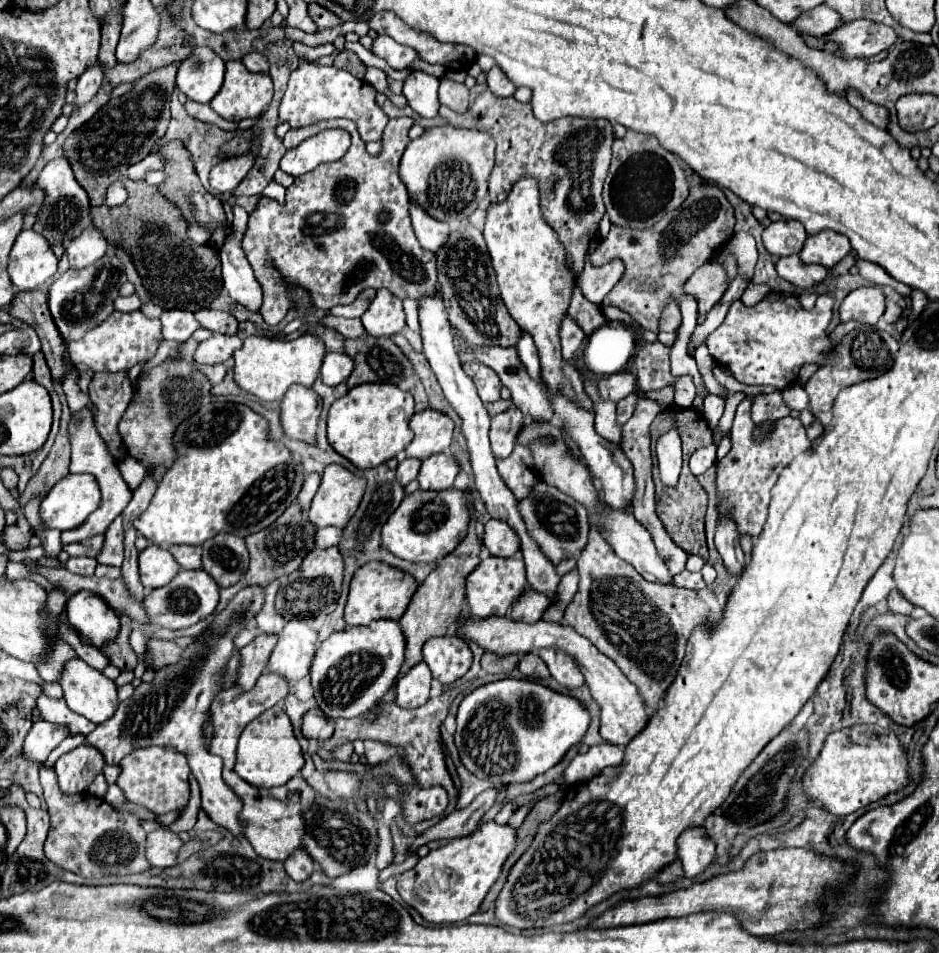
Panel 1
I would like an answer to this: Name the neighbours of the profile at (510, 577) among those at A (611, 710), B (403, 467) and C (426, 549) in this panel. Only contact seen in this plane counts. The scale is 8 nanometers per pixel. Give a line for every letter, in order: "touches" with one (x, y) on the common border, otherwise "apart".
A: touches (490, 616)
B: apart
C: apart

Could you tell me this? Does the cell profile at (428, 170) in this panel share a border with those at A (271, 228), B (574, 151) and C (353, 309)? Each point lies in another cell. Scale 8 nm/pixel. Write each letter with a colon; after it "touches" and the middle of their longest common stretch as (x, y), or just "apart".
A: touches (399, 173)
B: touches (494, 148)
C: apart

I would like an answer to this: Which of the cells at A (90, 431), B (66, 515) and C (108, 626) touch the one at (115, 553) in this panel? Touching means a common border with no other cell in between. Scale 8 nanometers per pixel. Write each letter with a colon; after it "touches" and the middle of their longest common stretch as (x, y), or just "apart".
A: touches (111, 522)
B: apart
C: apart

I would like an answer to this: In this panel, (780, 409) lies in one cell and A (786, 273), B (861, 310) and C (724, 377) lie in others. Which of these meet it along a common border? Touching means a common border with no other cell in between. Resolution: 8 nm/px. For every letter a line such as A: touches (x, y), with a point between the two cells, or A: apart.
A: apart
B: apart
C: touches (764, 394)

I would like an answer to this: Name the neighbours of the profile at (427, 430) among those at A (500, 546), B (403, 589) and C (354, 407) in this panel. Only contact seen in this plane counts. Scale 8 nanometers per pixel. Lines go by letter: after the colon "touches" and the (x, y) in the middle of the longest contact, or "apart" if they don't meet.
A: apart
B: apart
C: touches (412, 431)

